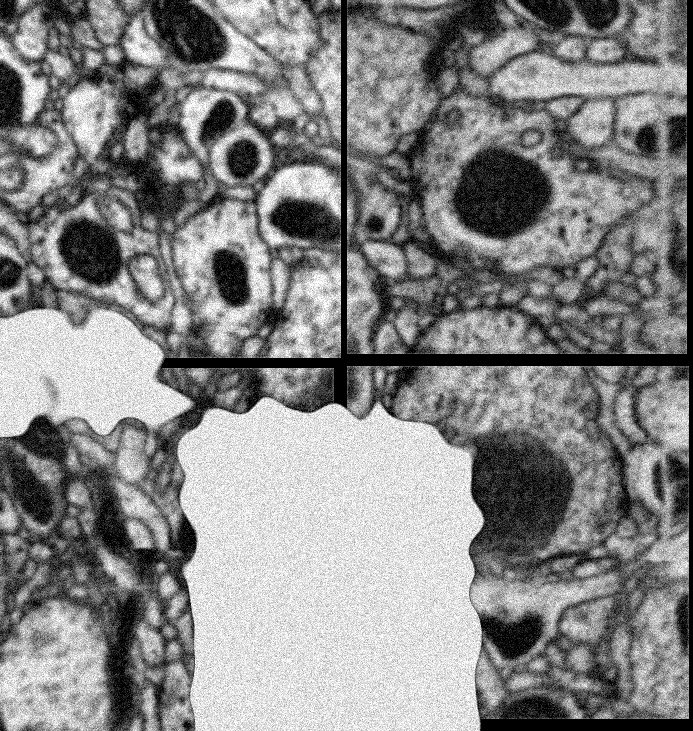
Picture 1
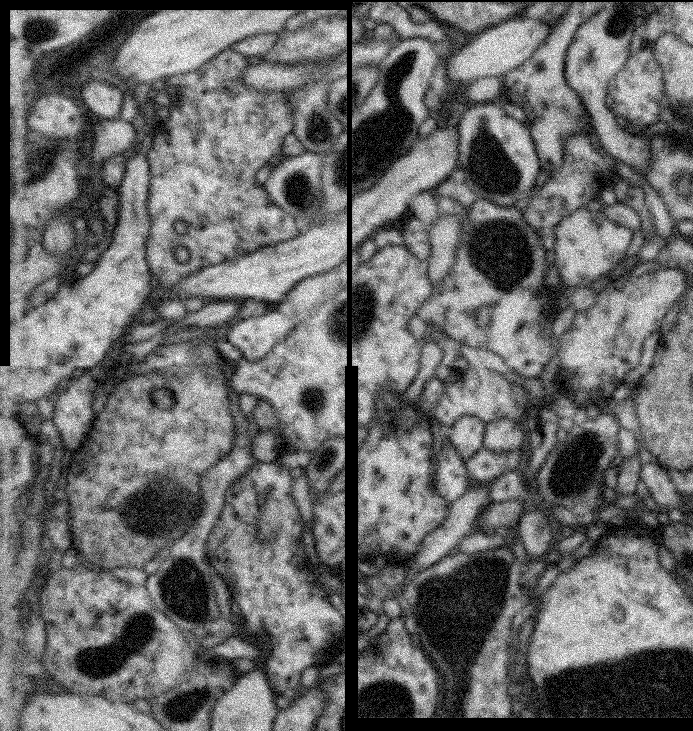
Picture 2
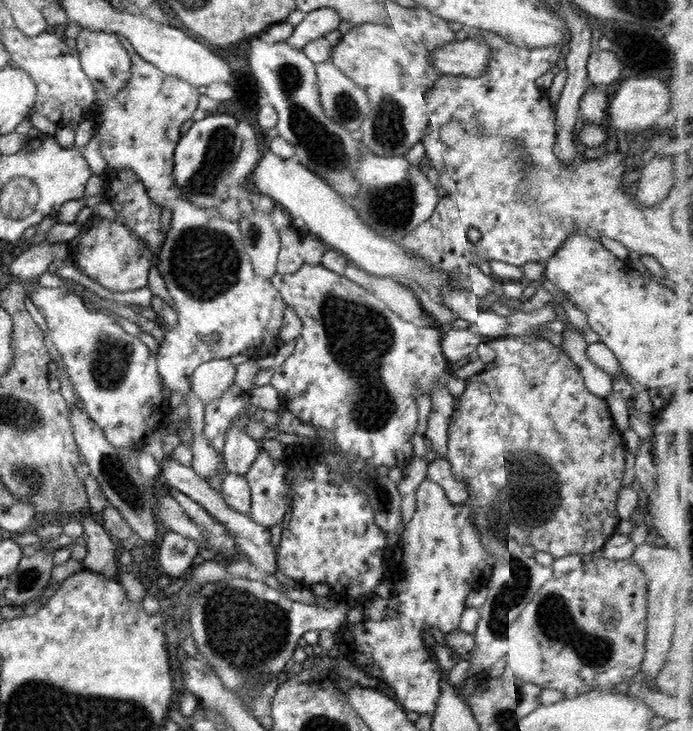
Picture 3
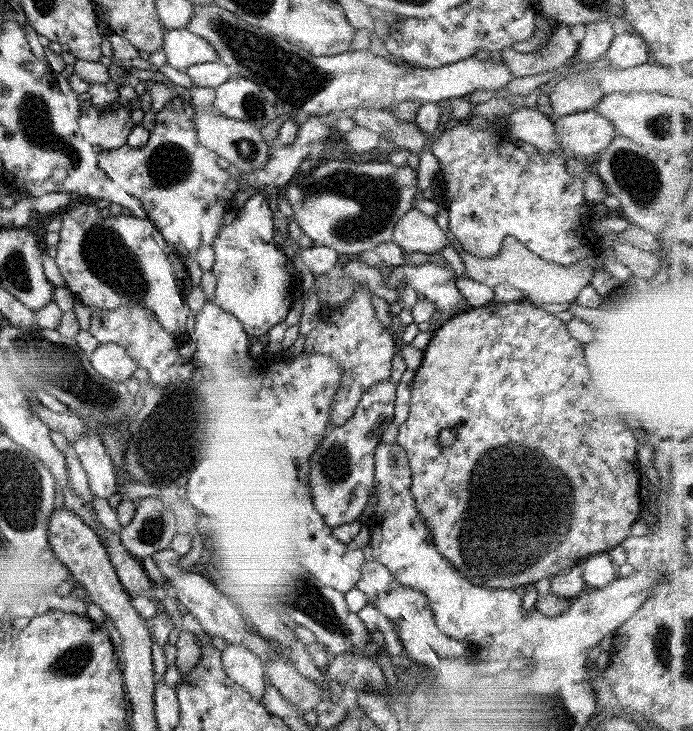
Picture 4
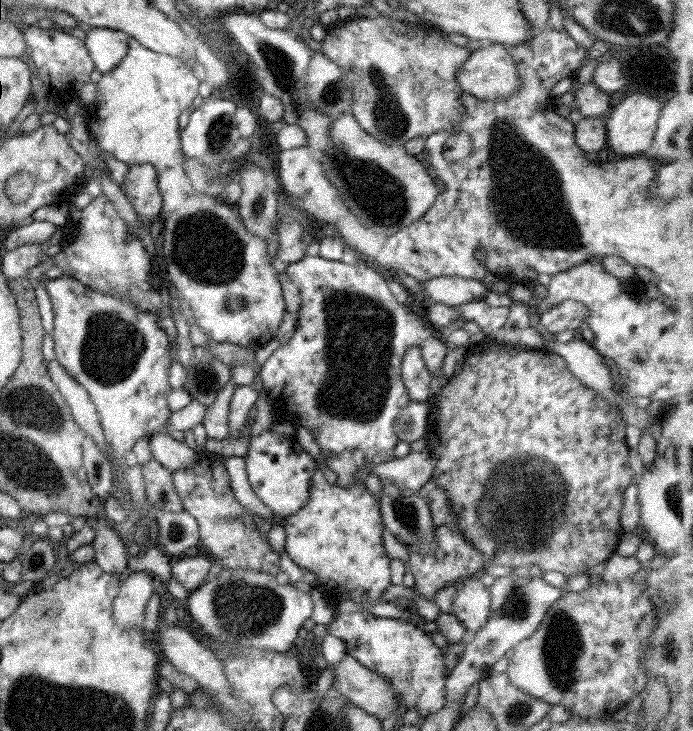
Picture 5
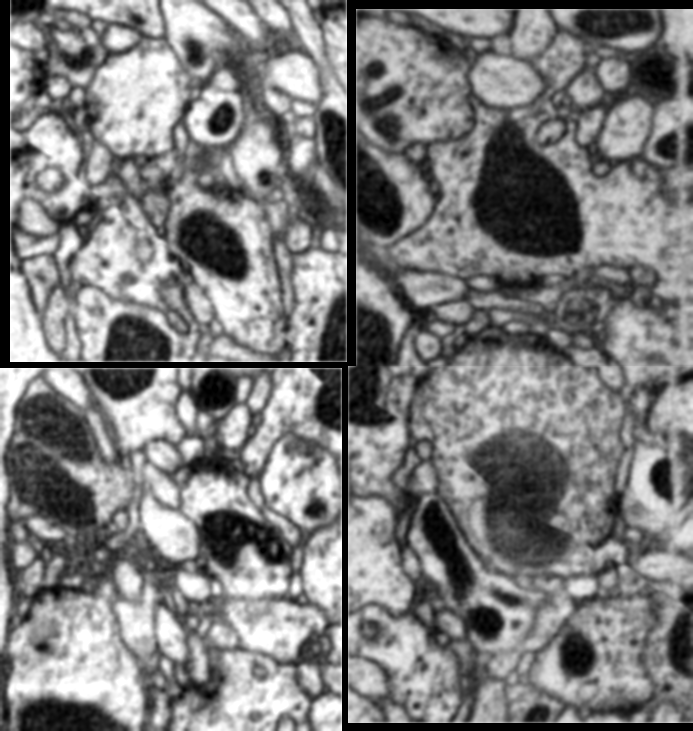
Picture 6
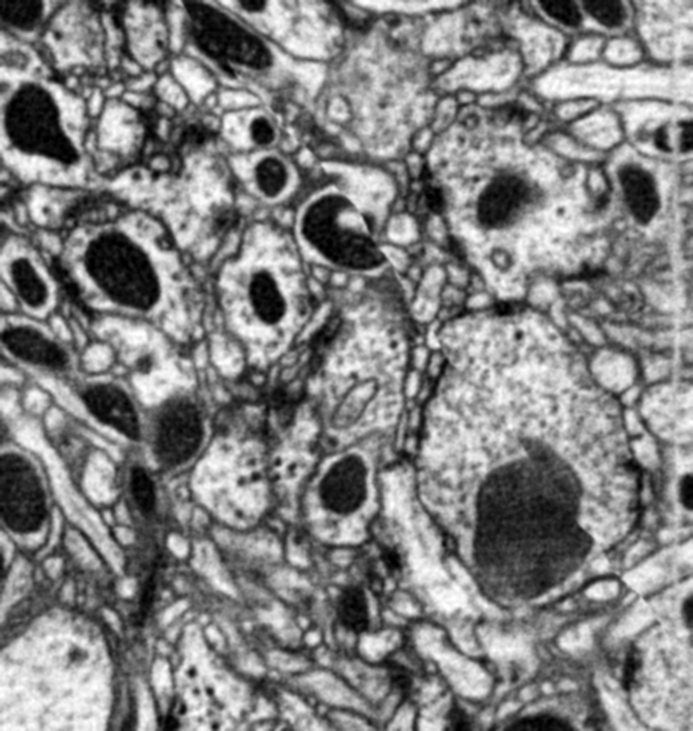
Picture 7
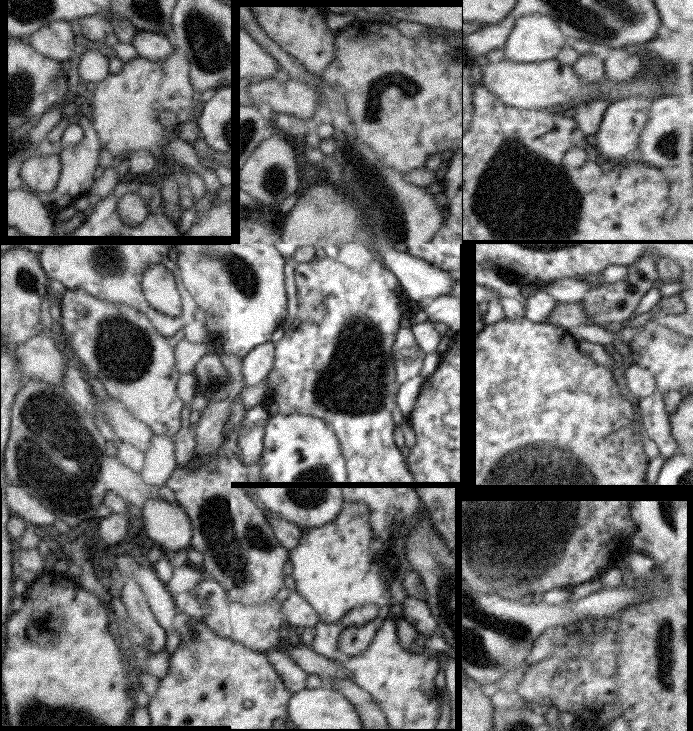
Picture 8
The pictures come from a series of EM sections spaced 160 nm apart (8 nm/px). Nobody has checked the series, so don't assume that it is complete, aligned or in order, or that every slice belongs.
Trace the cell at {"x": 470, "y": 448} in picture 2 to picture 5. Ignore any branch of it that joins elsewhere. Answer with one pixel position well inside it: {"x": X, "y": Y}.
{"x": 245, "y": 397}

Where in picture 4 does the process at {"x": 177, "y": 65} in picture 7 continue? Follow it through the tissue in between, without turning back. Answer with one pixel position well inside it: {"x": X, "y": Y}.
{"x": 184, "y": 49}

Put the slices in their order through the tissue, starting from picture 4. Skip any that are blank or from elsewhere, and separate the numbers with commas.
4, 7, 1, 8, 6, 5, 3, 2

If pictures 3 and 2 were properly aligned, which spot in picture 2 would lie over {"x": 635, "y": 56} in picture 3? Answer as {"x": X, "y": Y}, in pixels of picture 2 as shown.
{"x": 64, "y": 79}

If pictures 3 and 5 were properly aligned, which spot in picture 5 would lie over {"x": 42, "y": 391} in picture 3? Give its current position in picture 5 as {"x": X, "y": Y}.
{"x": 39, "y": 377}

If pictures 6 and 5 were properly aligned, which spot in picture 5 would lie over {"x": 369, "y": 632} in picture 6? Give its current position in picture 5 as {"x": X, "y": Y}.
{"x": 357, "y": 632}

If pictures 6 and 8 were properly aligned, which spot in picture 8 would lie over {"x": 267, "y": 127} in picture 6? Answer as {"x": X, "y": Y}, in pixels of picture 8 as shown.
{"x": 278, "y": 146}

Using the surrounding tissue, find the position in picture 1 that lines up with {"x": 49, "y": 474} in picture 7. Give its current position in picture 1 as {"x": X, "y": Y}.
{"x": 13, "y": 464}

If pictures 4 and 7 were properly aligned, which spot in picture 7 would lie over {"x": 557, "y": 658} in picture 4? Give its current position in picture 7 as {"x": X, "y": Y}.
{"x": 573, "y": 681}

